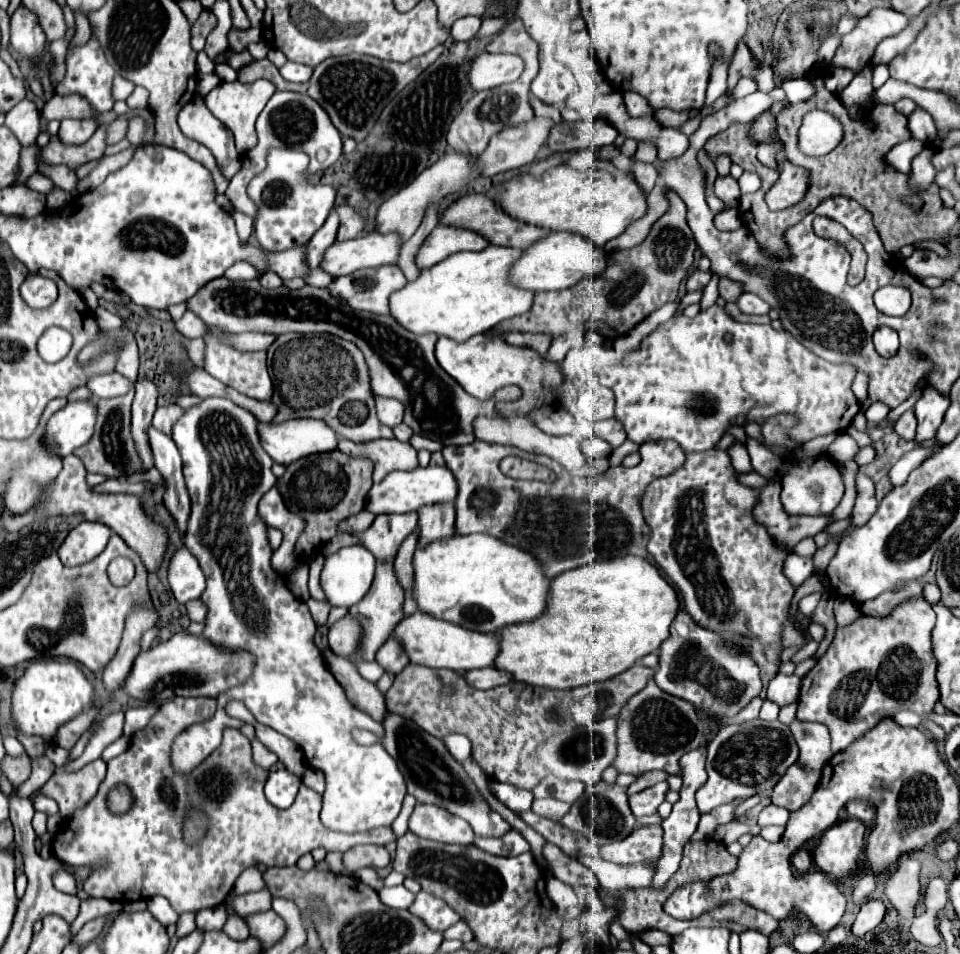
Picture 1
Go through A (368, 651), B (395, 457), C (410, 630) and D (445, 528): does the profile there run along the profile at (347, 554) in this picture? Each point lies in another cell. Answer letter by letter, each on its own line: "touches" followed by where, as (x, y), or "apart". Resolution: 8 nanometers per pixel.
A: touches (369, 588)
B: apart
C: apart
D: apart

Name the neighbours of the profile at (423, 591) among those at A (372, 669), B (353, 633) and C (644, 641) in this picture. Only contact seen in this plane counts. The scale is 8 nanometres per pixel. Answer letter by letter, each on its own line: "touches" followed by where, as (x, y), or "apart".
A: apart
B: apart
C: touches (532, 619)

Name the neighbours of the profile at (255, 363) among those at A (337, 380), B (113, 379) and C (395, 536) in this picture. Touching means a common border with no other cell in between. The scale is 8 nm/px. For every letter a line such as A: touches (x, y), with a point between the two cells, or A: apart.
A: touches (268, 370)
B: apart
C: apart

